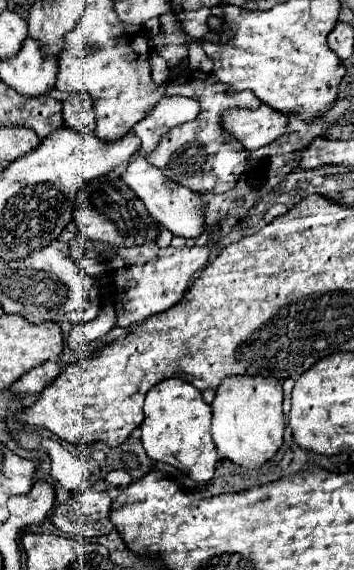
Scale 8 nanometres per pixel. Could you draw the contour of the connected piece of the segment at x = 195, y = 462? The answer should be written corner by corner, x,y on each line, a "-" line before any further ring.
165,379
147,393
141,441
153,461
169,463
197,483
209,483
221,461
211,439
211,407
203,401
201,391
183,379

